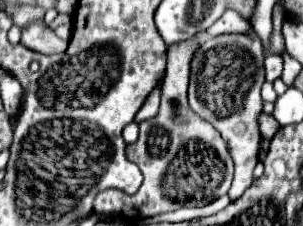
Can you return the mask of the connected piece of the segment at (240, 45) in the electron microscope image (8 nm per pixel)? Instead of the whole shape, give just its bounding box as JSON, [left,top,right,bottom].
[190,34,266,202]

